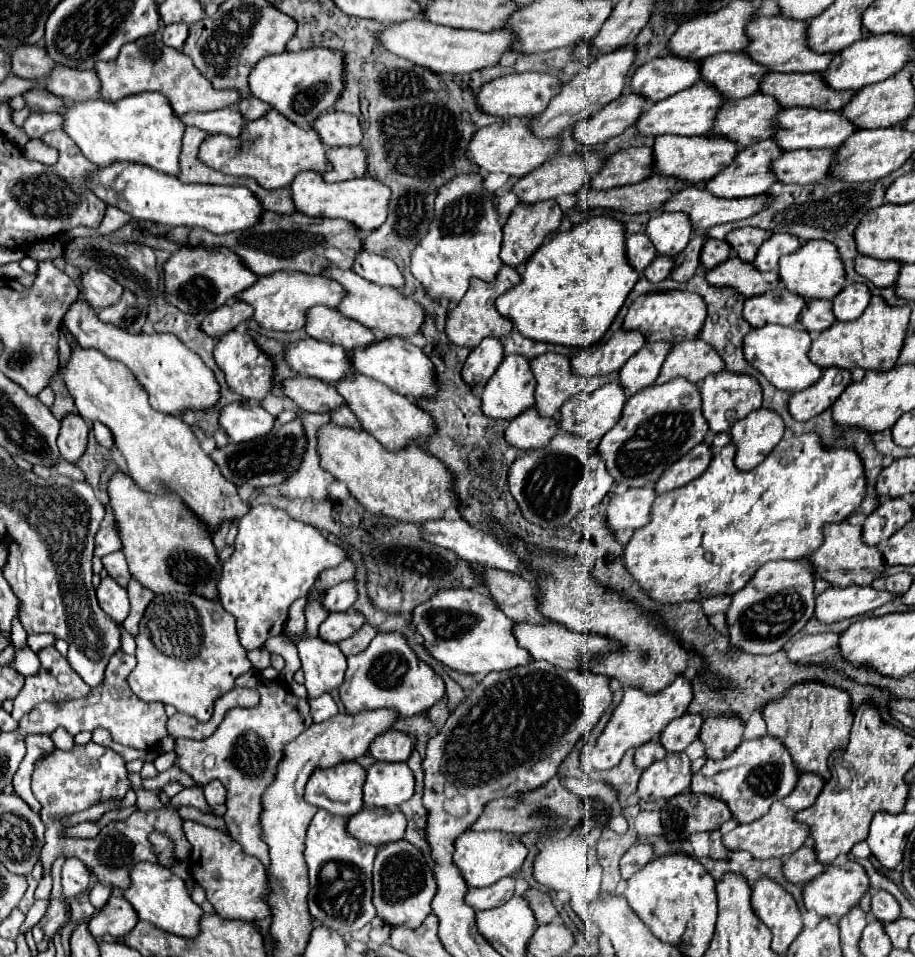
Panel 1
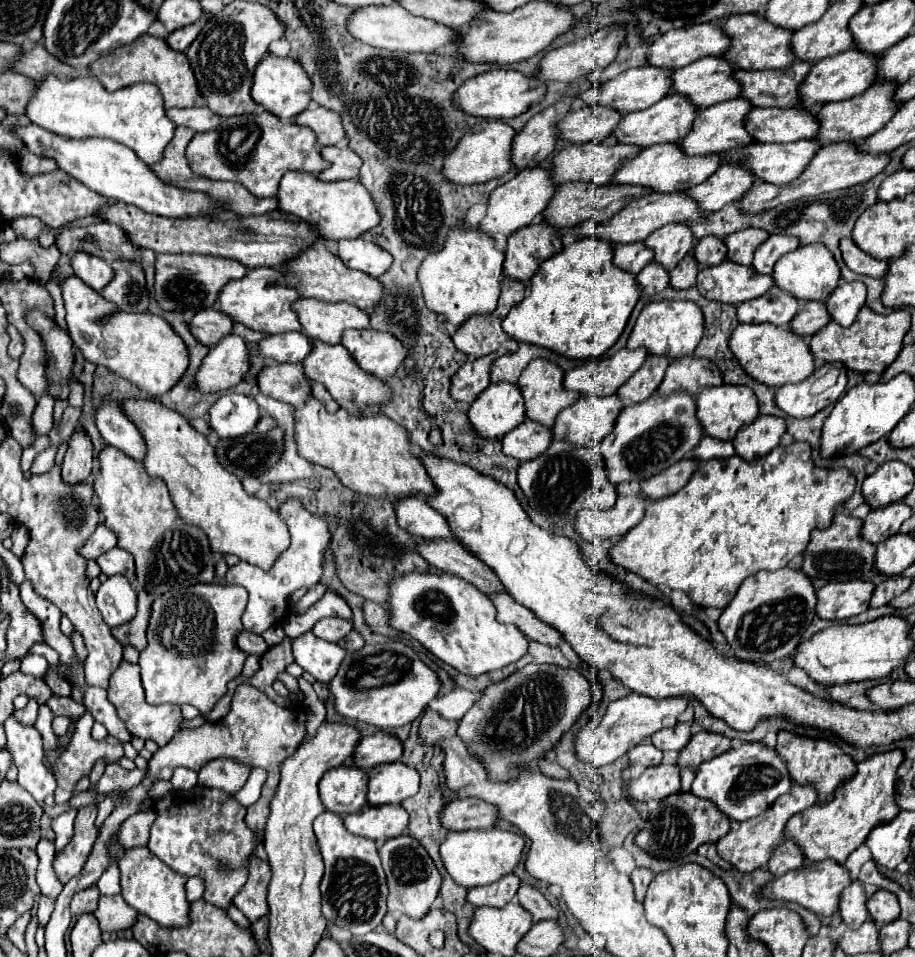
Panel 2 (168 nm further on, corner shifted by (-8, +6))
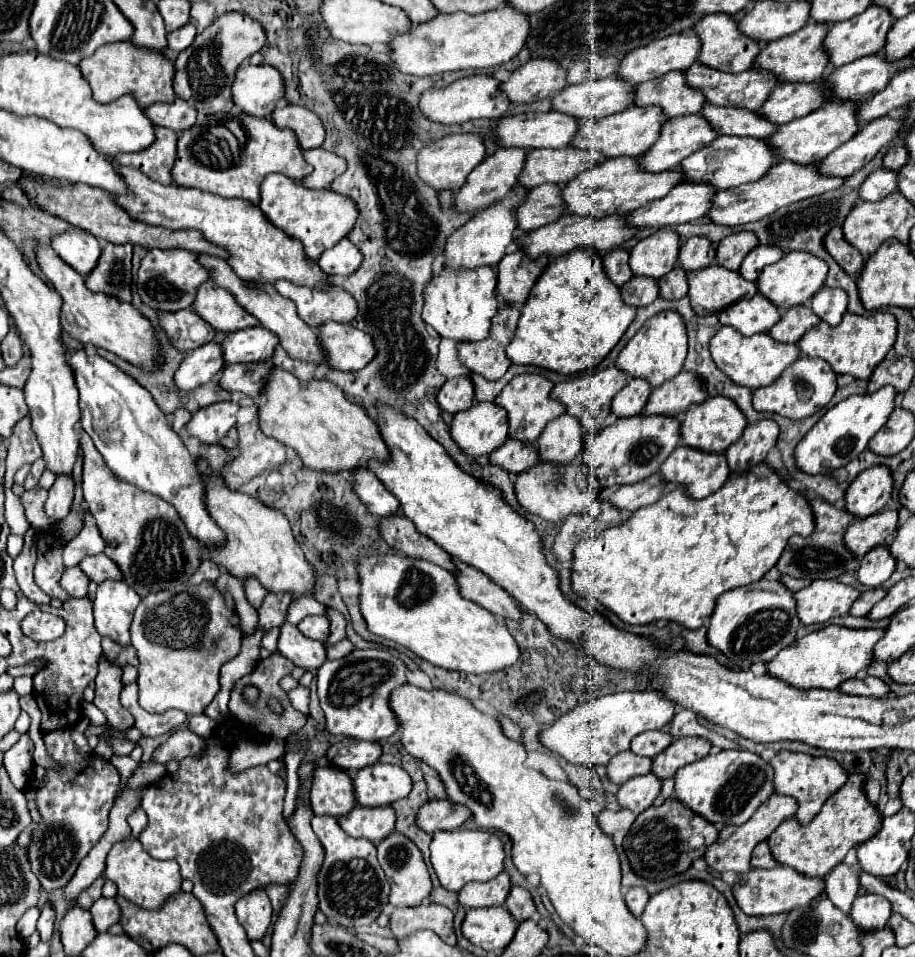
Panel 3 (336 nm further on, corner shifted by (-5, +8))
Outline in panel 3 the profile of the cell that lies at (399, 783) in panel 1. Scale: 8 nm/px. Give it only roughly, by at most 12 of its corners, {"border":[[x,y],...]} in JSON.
{"border":[[375,762],[353,776],[358,805],[389,806],[409,794],[401,766]]}

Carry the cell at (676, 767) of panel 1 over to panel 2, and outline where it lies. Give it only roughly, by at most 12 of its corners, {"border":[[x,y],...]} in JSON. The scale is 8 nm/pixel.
{"border":[[680,766],[646,768],[628,786],[634,800],[680,792]]}

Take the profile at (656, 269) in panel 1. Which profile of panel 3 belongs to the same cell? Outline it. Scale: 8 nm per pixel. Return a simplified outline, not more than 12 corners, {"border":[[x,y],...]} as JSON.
{"border":[[633,276],[621,286],[629,306],[649,306],[659,296],[657,280]]}

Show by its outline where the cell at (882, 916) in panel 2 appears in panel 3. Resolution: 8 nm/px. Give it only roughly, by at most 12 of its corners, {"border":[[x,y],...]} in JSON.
{"border":[[857,896],[849,918],[861,932],[885,928],[889,900]]}

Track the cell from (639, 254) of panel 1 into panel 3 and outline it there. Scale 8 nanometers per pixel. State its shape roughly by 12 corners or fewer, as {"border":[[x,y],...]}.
{"border":[[621,248],[603,256],[609,280],[619,288],[633,276],[629,252]]}

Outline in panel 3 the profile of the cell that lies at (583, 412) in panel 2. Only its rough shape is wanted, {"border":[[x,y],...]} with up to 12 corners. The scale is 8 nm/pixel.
{"border":[[563,414],[537,440],[541,462],[575,462],[583,428]]}

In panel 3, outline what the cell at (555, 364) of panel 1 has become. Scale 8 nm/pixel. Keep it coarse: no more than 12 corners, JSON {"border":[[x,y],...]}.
{"border":[[539,374],[513,378],[495,398],[509,436],[535,444],[547,422],[565,414]]}

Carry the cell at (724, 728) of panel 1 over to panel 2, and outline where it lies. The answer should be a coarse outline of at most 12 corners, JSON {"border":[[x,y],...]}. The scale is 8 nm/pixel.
{"border":[[700,730],[680,752],[678,764],[700,766],[730,750],[724,734]]}

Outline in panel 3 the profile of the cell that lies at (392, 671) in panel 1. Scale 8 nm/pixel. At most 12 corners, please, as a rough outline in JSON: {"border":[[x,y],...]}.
{"border":[[353,650],[317,672],[327,732],[379,742],[399,728],[407,682],[387,650]]}

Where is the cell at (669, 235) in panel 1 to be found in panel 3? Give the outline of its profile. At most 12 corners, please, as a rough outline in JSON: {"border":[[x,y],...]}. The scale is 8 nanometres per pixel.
{"border":[[655,230],[629,252],[633,276],[655,280],[675,268],[679,236]]}

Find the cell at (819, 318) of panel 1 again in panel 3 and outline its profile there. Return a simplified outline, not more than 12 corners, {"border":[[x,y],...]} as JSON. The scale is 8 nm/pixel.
{"border":[[793,306],[769,336],[797,344],[819,318],[809,306]]}

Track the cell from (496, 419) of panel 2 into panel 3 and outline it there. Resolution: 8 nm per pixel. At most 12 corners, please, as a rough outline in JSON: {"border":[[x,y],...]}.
{"border":[[475,402],[455,414],[449,432],[477,458],[507,440],[505,410]]}

